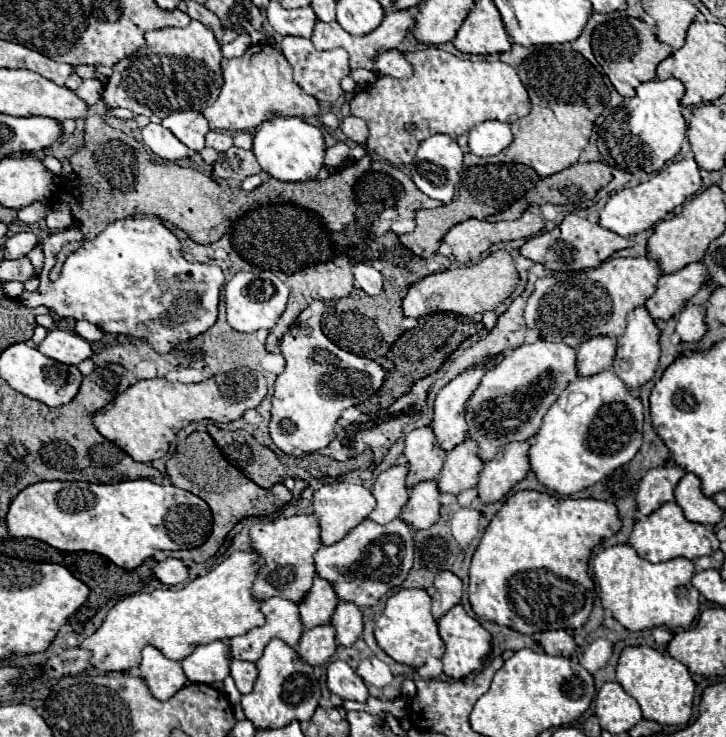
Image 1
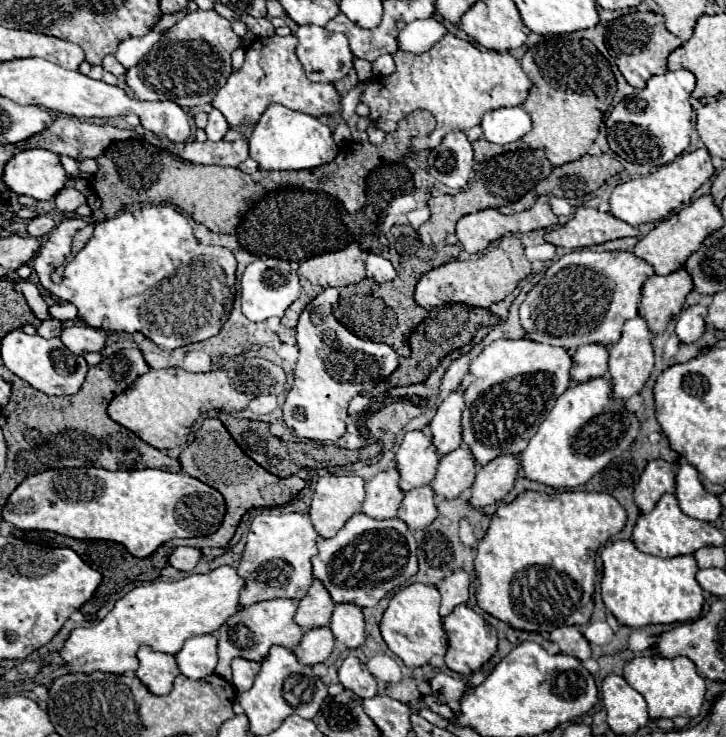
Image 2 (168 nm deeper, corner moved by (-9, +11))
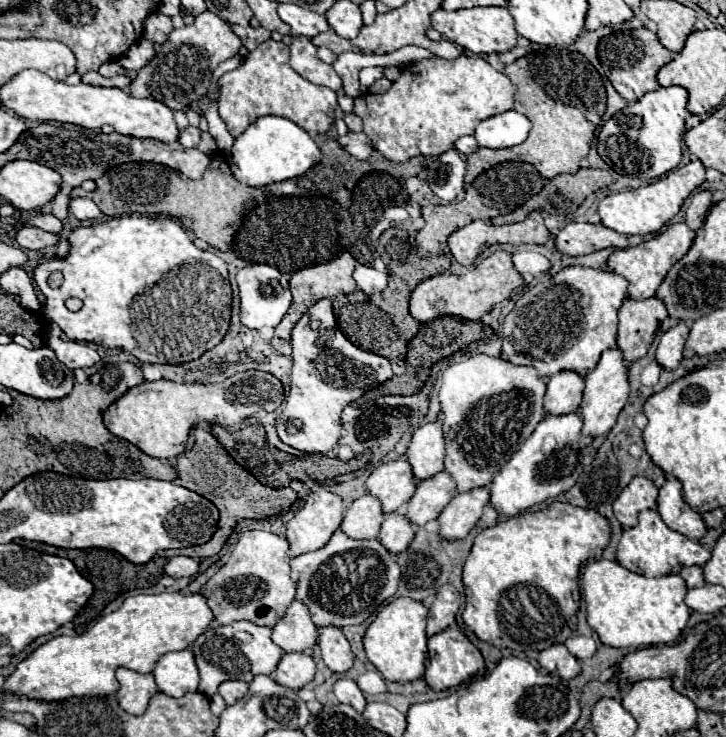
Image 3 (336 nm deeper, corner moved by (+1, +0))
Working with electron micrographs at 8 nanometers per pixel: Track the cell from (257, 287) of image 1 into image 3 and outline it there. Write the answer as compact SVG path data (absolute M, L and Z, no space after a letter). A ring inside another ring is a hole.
M250 265L238 271L236 281L240 289L240 321L250 329L262 329L262 327L276 327L282 317L286 315L292 295L288 285L282 285L280 281L282 273L276 267L270 265Z

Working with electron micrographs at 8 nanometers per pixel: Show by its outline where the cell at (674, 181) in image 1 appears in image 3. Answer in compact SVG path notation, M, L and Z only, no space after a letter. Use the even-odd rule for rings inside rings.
M696 159L688 165L682 165L664 177L658 177L654 183L638 187L634 191L622 191L608 195L600 201L598 215L602 219L602 225L614 229L622 235L650 235L658 233L682 207L684 199L702 183L706 181L706 167Z

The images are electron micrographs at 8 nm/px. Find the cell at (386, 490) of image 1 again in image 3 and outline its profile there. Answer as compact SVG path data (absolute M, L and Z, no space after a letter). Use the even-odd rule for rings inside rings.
M362 495L344 513L340 531L344 531L350 539L374 539L378 535L382 519L384 515L378 499L372 495Z

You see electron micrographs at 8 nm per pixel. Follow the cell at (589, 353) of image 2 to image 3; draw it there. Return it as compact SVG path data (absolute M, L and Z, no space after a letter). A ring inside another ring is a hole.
M562 371L548 379L544 395L544 411L550 415L574 413L582 403L584 379L574 371Z

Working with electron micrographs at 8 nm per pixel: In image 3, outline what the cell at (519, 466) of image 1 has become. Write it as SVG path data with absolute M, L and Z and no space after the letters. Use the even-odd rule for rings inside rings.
M478 487L474 491L454 495L438 517L440 523L438 535L444 541L464 539L470 533L470 529L476 525L488 503L490 503L488 487Z

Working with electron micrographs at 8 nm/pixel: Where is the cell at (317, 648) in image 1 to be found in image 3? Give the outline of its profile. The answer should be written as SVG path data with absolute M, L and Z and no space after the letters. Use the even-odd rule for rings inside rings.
M284 653L270 677L276 683L282 683L284 687L298 691L314 679L314 673L316 673L316 665L310 653Z

